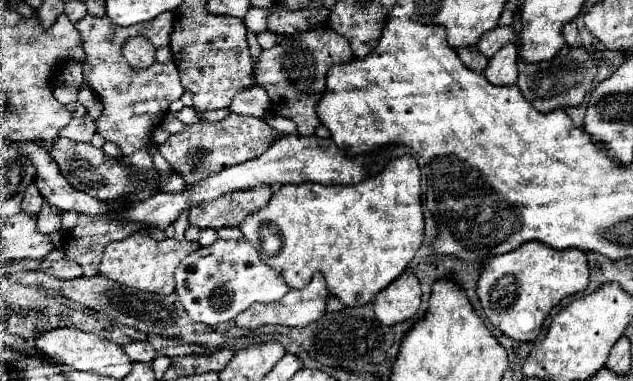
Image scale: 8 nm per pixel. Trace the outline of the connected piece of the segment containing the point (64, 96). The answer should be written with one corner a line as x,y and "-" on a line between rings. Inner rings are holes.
63,84
55,87
55,97
57,97
57,101
61,101
63,105
75,103
75,101
77,101
77,93
79,93
79,89
75,89
75,87
71,87
71,85

